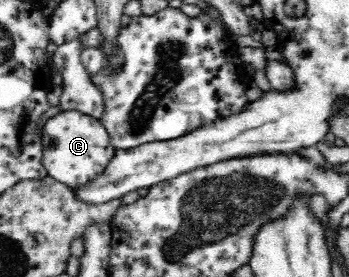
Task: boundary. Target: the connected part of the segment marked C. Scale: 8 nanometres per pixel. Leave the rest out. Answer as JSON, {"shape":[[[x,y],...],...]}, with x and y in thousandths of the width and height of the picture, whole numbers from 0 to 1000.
{"shape":[[[175,397],[138,426],[120,462],[120,509],[123,599],[138,632],[206,686],[292,628],[335,545],[315,516],[312,477],[292,433],[241,412],[232,397]]]}

